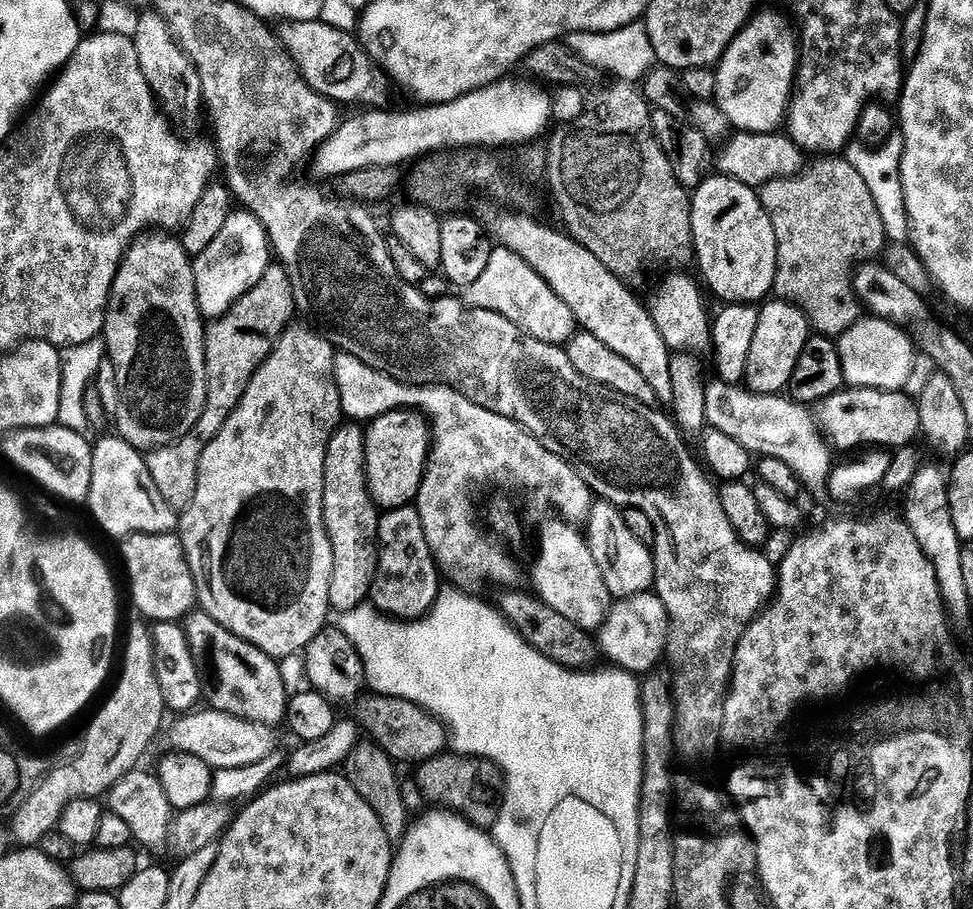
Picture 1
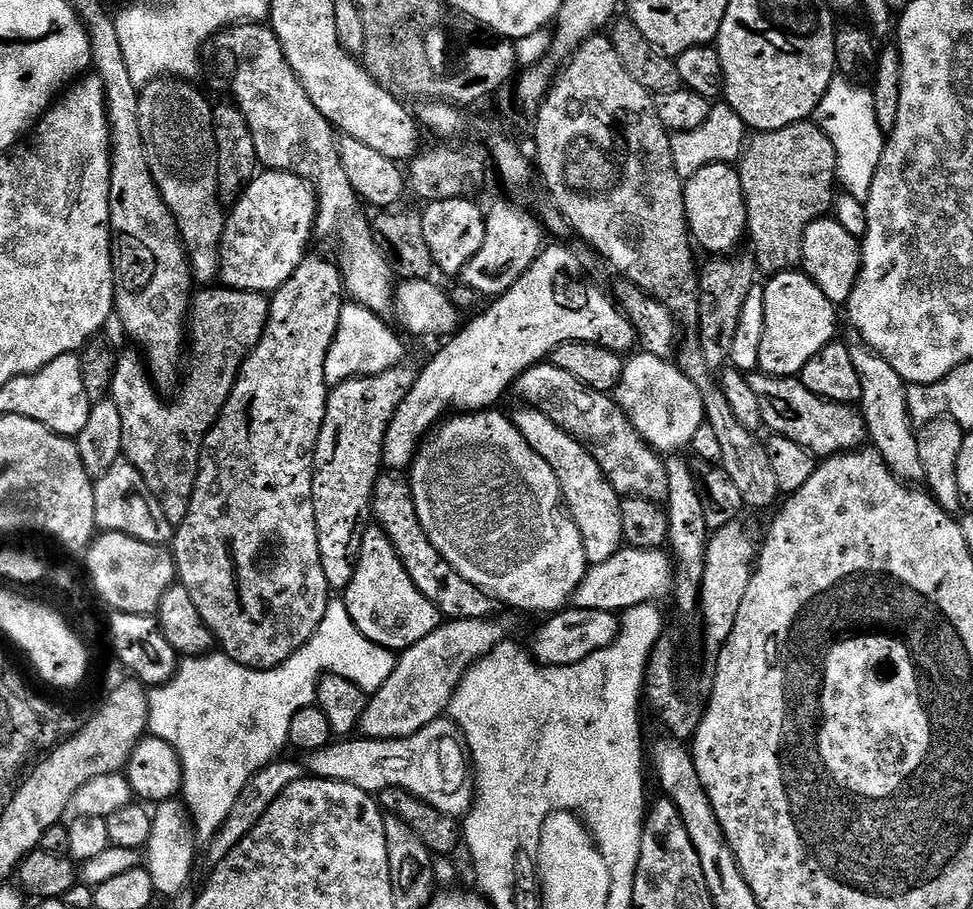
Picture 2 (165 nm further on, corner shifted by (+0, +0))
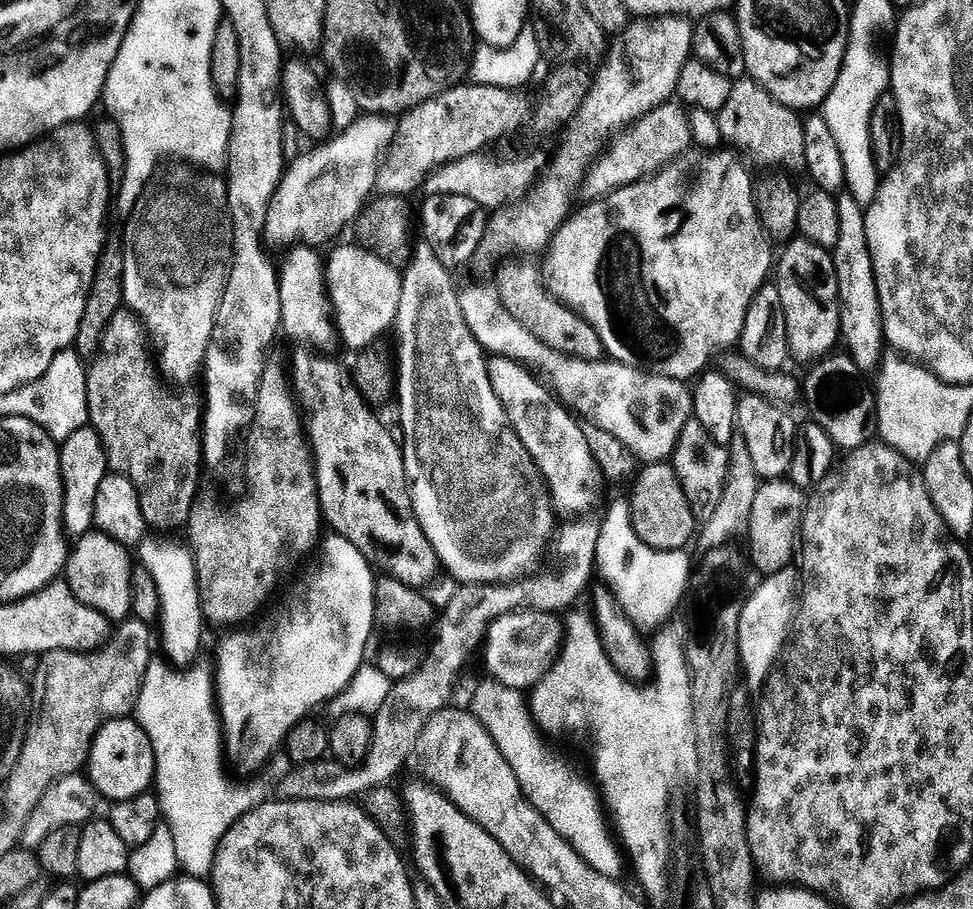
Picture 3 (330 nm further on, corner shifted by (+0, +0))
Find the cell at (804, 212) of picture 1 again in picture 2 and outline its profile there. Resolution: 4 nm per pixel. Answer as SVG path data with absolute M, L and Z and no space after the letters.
M801 122L799 124L791 124L782 130L774 130L773 132L756 132L755 135L747 141L747 147L743 151L743 155L738 161L738 171L740 173L740 181L742 182L742 190L746 198L746 210L748 211L748 236L750 244L752 240L751 251L756 258L756 267L761 273L765 272L765 277L771 278L778 272L787 272L795 269L797 265L804 259L802 254L802 238L806 226L810 226L810 222L827 217L833 211L834 201L836 196L836 188L838 190L836 154L834 143L827 137L823 130L815 122Z

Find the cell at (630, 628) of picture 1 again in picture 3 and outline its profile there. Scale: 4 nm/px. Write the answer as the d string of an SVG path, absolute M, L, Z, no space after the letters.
M527 610L513 612L493 621L484 644L486 668L491 674L489 677L519 692L529 691L537 685L555 664L563 645L566 628L559 620L555 613Z

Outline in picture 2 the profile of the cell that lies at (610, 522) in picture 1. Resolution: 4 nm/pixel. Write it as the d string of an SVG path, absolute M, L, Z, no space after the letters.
M520 406L514 414L511 413L510 419L526 438L527 444L554 470L565 507L582 534L589 563L593 565L608 561L614 553L620 551L625 541L620 510L621 497L605 479L596 460L584 445L566 434L536 408Z

